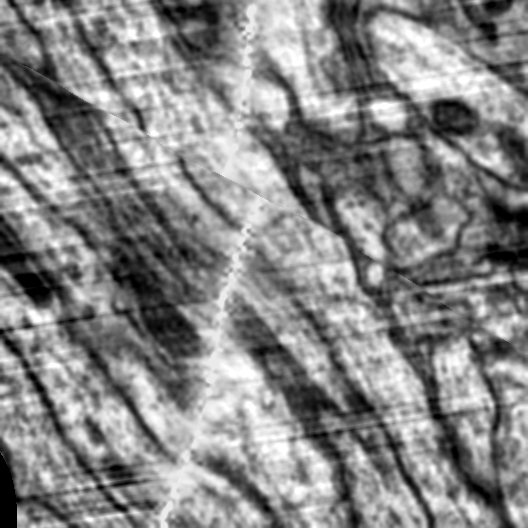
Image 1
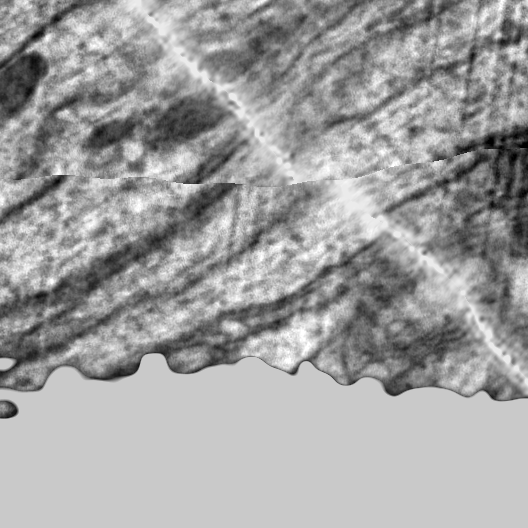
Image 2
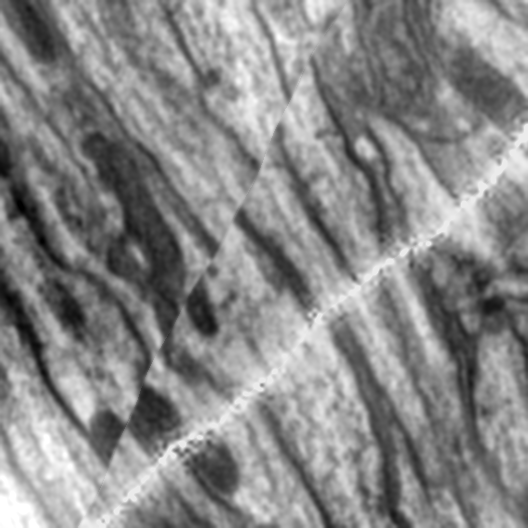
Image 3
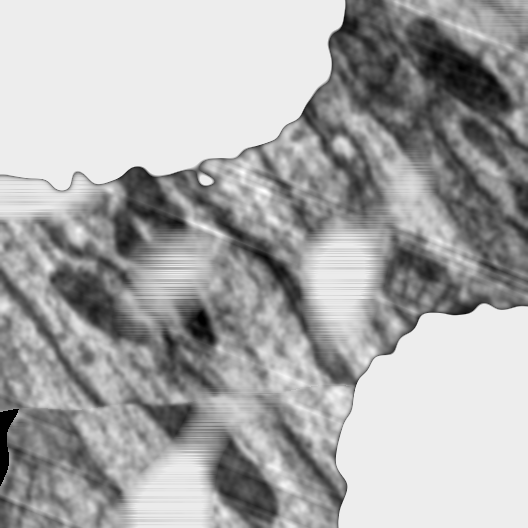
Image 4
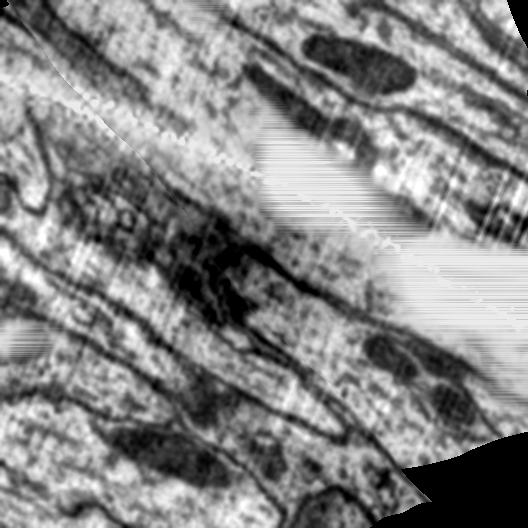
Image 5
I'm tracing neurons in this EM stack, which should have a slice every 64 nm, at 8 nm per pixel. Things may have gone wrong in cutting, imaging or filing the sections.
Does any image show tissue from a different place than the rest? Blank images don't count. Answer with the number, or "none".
none

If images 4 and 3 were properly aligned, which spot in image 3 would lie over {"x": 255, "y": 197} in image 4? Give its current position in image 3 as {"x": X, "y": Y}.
{"x": 273, "y": 190}

